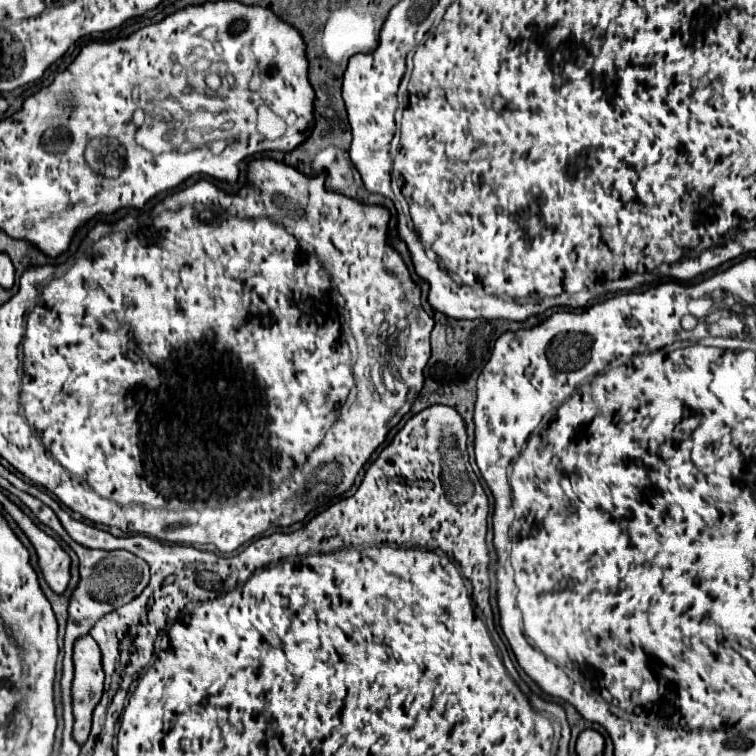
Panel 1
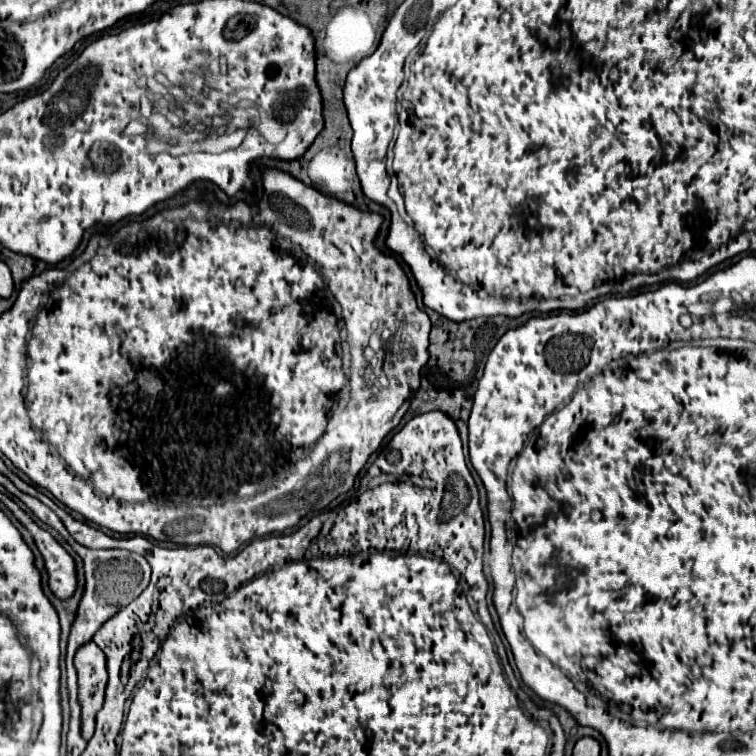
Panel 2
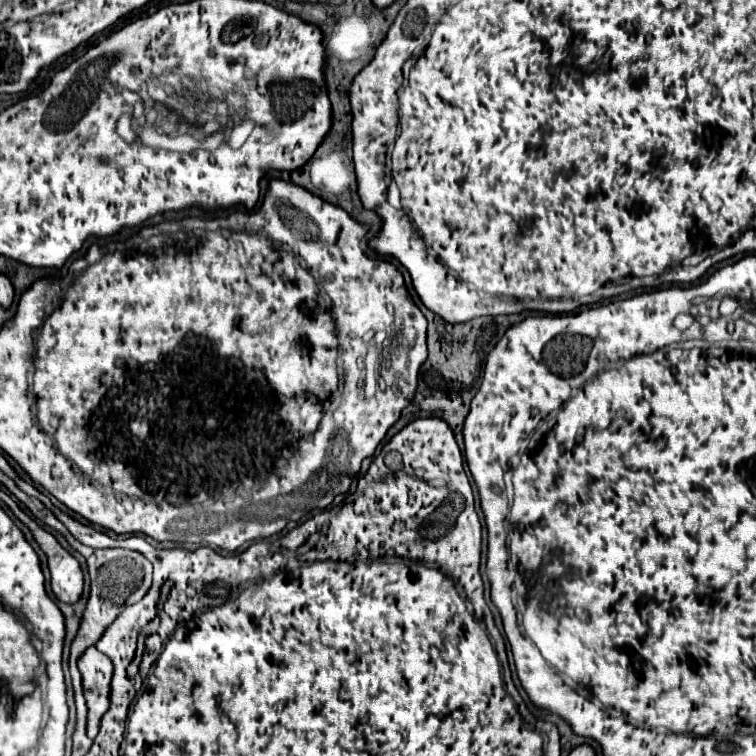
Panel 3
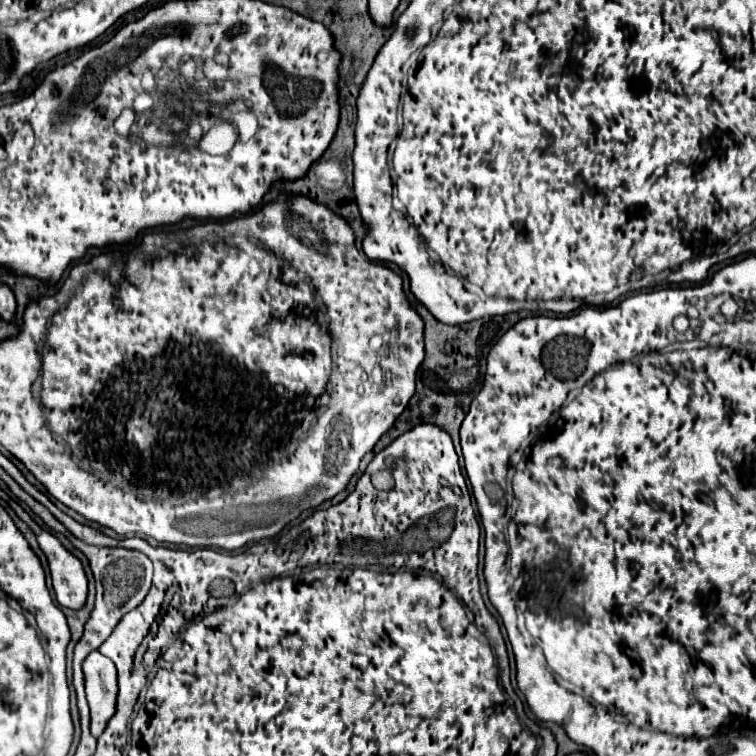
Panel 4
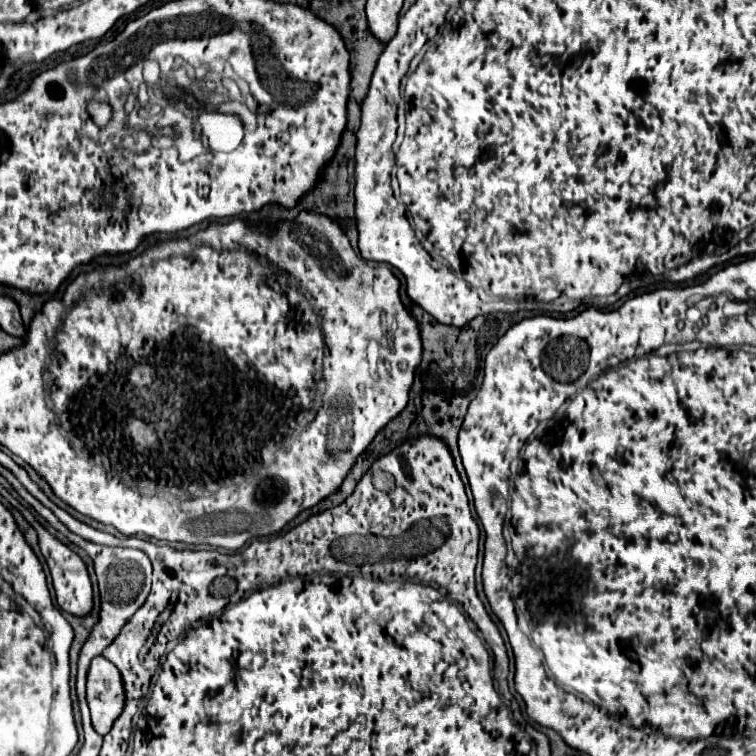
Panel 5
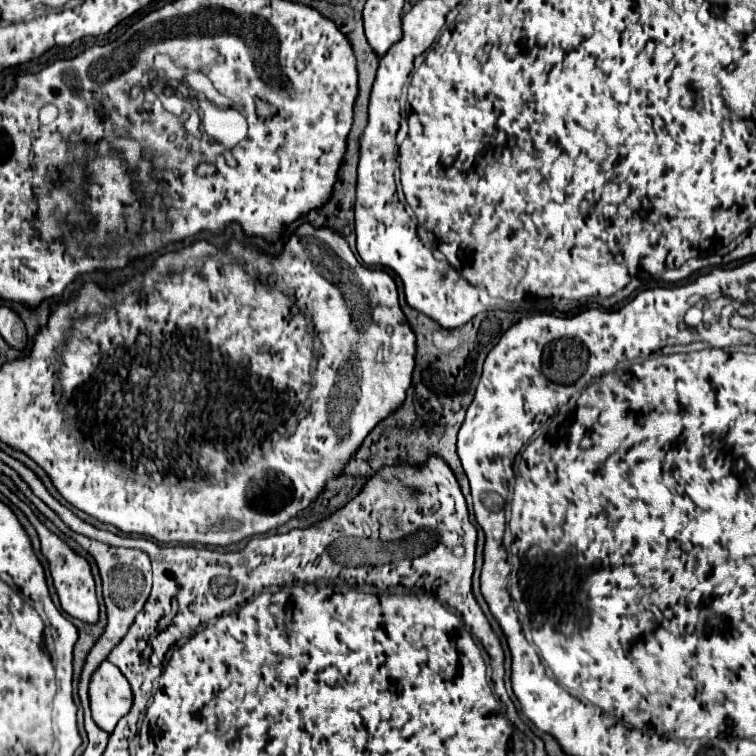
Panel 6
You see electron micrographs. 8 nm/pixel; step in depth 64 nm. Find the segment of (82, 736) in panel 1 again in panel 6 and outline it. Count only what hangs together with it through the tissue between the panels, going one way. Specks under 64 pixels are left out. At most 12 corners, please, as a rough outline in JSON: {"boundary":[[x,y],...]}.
{"boundary":[[104,660],[90,678],[92,720],[112,732],[132,706],[122,672]]}

